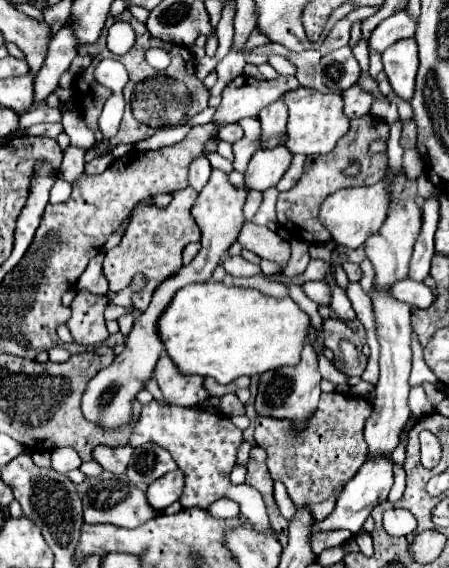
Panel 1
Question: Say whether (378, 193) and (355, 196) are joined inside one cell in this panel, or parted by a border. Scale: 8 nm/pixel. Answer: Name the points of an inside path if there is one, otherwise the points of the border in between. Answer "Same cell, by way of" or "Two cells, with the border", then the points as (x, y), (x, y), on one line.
Same cell, by way of (367, 200)

